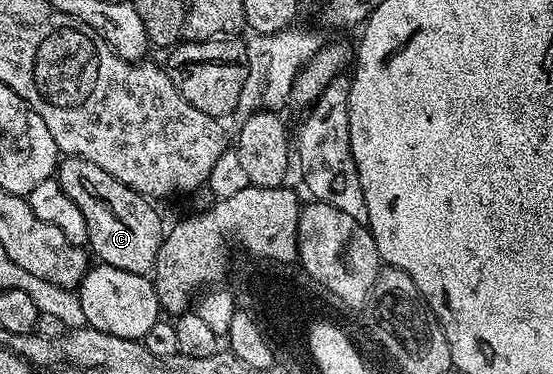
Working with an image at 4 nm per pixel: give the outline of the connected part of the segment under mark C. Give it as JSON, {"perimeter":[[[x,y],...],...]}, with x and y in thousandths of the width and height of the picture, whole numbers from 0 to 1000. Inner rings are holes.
{"perimeter":[[[118,417],[107,433],[98,473],[107,484],[112,511],[134,532],[141,564],[148,564],[159,620],[156,655],[170,687],[174,674],[175,701],[262,735],[280,722],[286,671],[297,647],[300,599],[269,529],[228,500],[206,479],[206,468],[184,457],[177,436],[163,436],[146,420]]]}

